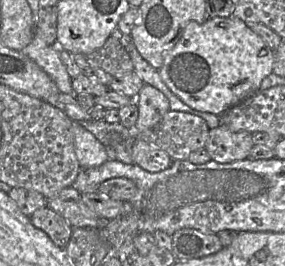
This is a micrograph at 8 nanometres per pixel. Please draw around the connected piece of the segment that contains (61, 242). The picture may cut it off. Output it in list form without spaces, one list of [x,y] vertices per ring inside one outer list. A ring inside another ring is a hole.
[[[48,206],[37,209],[31,216],[32,224],[45,232],[53,243],[65,249],[71,239],[73,227],[63,216]]]

